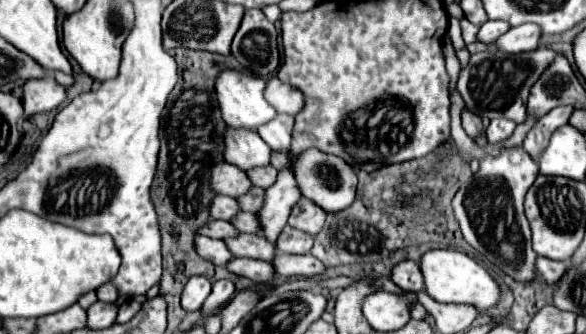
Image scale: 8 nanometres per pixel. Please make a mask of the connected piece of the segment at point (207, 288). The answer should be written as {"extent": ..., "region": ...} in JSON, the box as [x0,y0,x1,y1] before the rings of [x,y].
{"extent":[181,276,211,312],"region":[[[193,276],[185,284],[181,294],[181,306],[185,312],[195,312],[201,308],[205,298],[211,294],[211,282],[205,276]]]}

